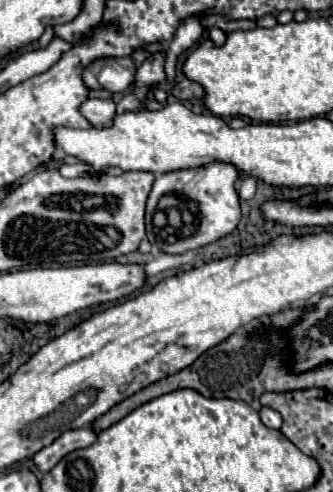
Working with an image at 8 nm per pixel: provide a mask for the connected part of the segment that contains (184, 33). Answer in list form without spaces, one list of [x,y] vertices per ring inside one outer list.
[[[186,17],[180,21],[172,41],[168,43],[168,55],[166,55],[166,75],[172,81],[174,79],[174,65],[176,65],[176,57],[188,49],[190,45],[194,45],[200,35],[202,35],[202,25],[200,25],[200,17]]]

